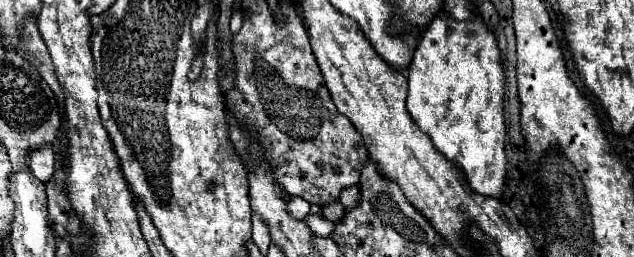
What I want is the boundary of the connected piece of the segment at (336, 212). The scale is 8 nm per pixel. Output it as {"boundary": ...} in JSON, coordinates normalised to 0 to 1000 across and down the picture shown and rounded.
{"boundary":[[[530,782],[530,790],[521,790],[521,798],[508,805],[508,837],[511,837],[514,852],[521,852],[524,868],[533,868],[533,860],[539,860],[539,852],[543,852],[546,813]]]}

